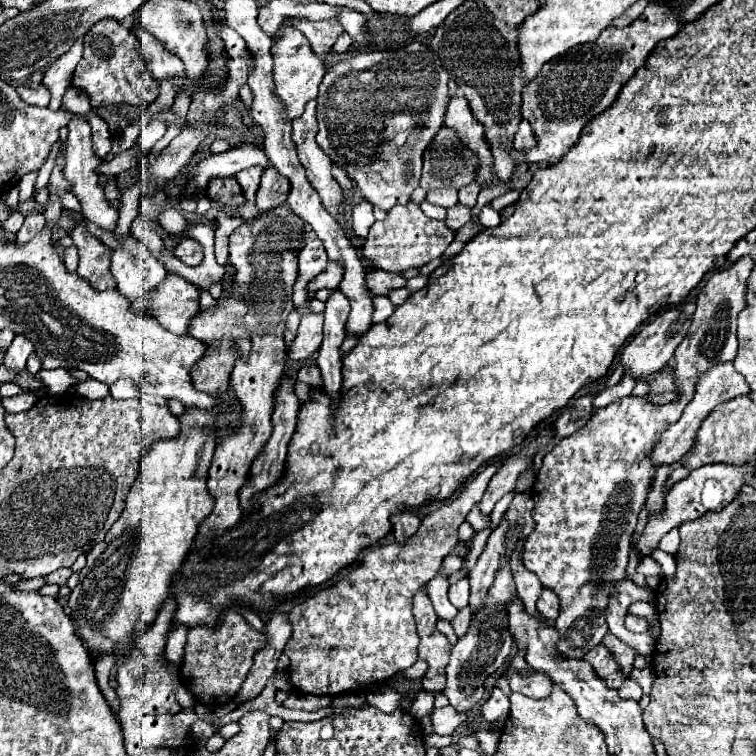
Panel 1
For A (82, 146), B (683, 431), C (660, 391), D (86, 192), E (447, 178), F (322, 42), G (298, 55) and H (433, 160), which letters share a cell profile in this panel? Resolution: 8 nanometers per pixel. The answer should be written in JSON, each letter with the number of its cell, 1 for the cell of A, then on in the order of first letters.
{"A":1,"B":2,"C":3,"D":1,"E":4,"F":5,"G":6,"H":4}

